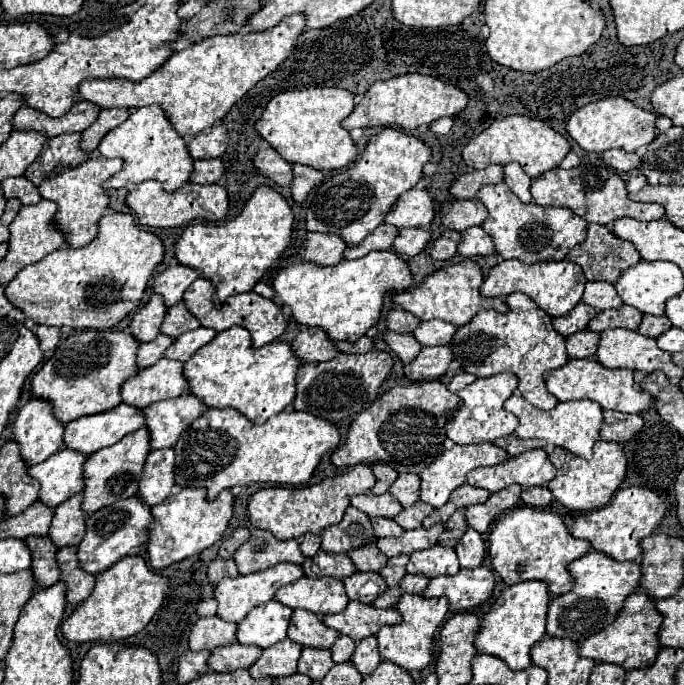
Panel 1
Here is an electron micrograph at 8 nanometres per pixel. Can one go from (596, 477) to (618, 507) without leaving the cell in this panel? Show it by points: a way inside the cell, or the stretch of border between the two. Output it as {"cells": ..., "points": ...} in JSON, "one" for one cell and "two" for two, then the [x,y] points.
{"cells":"two","points":[[574,514],[590,512],[593,510],[598,510],[603,506],[606,506],[613,499],[613,496],[616,494],[616,491],[620,489]]}

